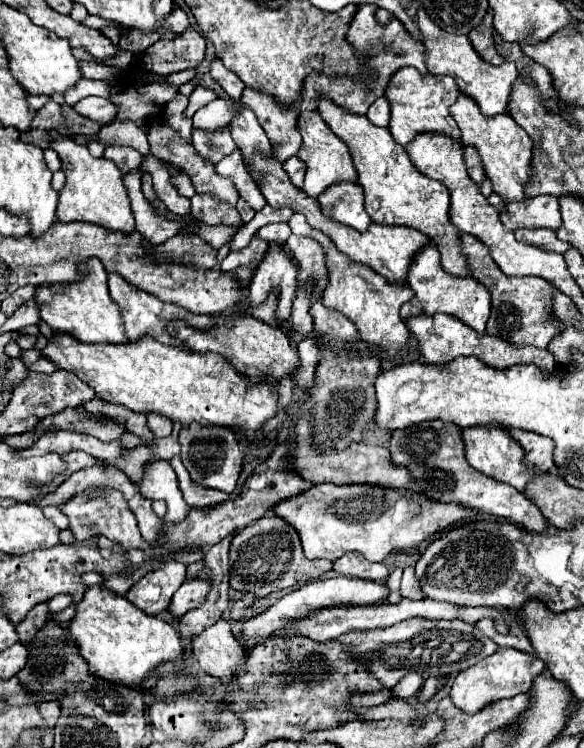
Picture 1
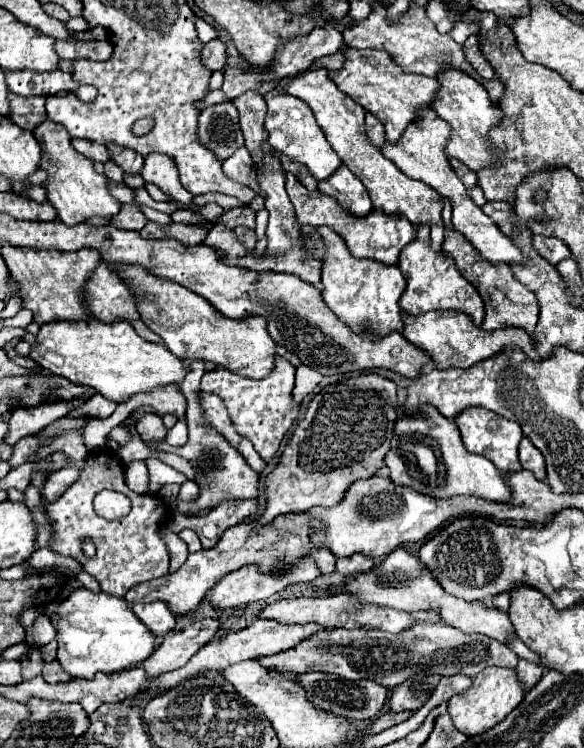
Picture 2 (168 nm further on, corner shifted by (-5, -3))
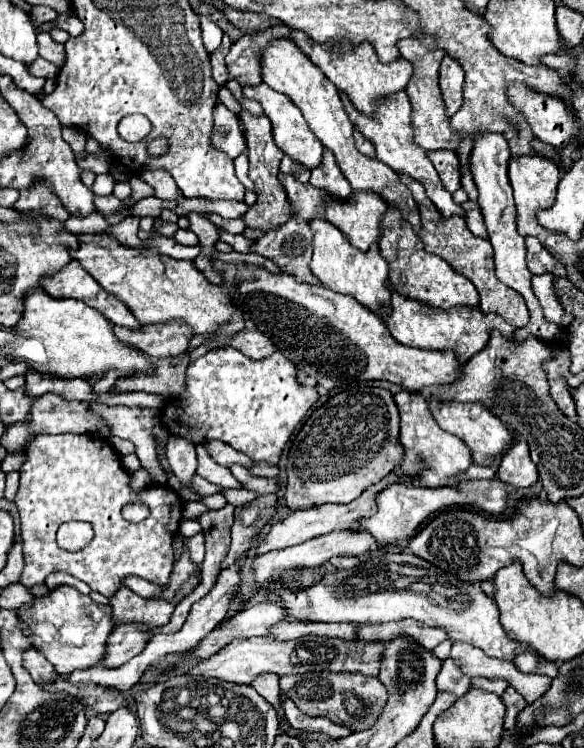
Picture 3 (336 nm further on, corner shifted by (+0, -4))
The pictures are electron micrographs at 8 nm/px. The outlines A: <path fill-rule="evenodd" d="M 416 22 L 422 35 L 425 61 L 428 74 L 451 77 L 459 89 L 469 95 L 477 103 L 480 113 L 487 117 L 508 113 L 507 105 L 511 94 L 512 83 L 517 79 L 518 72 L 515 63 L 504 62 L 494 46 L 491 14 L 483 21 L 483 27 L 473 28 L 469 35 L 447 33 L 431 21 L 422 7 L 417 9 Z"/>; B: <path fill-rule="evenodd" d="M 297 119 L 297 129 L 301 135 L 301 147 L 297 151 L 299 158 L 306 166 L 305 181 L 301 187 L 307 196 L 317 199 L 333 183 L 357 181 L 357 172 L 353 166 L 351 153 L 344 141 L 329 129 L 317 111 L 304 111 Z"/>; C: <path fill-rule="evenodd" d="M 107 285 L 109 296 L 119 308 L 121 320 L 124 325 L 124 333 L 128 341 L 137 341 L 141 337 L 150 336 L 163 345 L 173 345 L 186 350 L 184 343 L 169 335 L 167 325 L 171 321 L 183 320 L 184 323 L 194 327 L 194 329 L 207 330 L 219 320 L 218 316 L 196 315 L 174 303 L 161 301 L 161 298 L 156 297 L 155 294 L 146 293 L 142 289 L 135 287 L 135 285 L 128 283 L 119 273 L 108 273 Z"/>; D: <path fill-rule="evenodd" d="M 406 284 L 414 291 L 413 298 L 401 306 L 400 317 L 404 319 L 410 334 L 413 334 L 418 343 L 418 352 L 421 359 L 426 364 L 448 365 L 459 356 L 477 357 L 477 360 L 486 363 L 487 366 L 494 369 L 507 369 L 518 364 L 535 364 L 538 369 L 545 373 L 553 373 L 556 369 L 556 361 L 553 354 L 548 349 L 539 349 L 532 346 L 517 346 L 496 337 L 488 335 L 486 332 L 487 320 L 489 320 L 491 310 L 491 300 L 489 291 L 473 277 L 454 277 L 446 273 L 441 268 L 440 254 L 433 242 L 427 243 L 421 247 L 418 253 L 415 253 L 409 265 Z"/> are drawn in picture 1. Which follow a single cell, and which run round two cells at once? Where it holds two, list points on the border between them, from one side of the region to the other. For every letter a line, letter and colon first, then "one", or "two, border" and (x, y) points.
A: two, border (468, 36), (467, 38), (472, 48), (482, 60), (494, 65), (503, 63)
B: one
C: one
D: two, border (404, 319), (408, 316), (422, 313), (443, 312), (456, 316), (480, 333), (485, 332)

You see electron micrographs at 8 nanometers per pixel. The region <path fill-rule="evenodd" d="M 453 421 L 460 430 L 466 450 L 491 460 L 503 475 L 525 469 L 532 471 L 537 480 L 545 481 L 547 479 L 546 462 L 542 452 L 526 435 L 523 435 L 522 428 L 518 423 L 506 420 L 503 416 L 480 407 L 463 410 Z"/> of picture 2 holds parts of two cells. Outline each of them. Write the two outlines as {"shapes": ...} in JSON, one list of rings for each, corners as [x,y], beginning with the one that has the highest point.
{"shapes":[[[[480,407],[463,410],[453,421],[460,430],[463,444],[468,452],[488,458],[503,475],[520,472],[523,469],[519,461],[519,445],[523,432],[518,423]]],[[[523,435],[519,445],[519,461],[522,468],[532,471],[537,480],[547,479],[545,458],[526,435]]]]}

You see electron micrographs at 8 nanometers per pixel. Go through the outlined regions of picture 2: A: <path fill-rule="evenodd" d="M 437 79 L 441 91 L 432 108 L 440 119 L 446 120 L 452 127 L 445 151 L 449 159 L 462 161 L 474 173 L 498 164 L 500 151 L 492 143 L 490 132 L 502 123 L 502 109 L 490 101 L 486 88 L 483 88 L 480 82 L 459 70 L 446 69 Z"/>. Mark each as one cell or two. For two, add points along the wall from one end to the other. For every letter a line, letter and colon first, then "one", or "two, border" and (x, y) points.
A: one

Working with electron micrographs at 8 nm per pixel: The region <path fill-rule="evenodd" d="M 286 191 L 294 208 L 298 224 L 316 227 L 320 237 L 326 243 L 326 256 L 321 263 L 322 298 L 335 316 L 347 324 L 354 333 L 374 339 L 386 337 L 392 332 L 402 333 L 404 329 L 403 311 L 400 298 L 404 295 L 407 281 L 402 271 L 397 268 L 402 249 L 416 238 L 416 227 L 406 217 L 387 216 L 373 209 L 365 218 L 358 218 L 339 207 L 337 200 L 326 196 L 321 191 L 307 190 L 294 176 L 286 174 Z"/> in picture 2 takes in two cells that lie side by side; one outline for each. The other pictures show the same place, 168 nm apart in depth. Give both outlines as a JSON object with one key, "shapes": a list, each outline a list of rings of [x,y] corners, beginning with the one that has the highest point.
{"shapes":[[[[294,173],[286,174],[285,186],[297,223],[310,225],[316,229],[320,226],[328,226],[344,239],[346,247],[354,258],[370,259],[388,266],[395,266],[399,262],[402,249],[416,238],[416,227],[406,217],[387,216],[382,211],[373,209],[365,218],[358,218],[339,207],[337,200],[331,196],[326,196],[318,189],[313,192],[307,190]]],[[[320,226],[317,230],[327,247],[321,263],[321,294],[328,309],[360,335],[377,339],[392,332],[402,333],[404,321],[399,303],[407,286],[402,271],[397,265],[388,266],[375,260],[354,258],[344,239],[334,230],[328,226]]]]}

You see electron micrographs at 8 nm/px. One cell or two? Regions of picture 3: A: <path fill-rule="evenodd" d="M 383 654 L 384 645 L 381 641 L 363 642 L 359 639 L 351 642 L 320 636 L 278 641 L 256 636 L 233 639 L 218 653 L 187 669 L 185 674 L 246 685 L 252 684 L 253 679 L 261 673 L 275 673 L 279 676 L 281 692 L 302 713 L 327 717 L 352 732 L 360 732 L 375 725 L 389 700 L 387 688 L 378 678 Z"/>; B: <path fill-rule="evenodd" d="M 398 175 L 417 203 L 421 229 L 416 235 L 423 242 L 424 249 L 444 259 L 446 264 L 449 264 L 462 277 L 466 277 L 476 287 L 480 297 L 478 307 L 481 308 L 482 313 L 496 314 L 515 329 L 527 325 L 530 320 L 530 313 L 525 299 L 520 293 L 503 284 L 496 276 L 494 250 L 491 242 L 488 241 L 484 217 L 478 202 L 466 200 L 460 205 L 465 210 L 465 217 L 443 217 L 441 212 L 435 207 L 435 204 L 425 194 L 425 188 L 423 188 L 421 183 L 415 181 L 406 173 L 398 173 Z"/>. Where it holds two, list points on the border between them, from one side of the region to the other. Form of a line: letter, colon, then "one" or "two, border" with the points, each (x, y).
A: two, border (279, 676), (303, 673), (310, 670), (328, 669), (332, 672), (348, 671), (377, 677)
B: two, border (464, 217), (466, 226), (476, 236), (487, 239)

